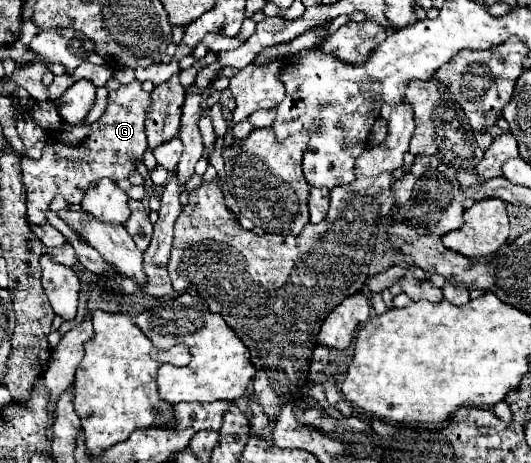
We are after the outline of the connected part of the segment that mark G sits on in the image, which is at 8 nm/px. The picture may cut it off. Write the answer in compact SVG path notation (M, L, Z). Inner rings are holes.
M140 81L120 85L116 91L108 93L108 105L104 115L92 123L90 135L78 145L66 145L64 141L52 139L44 147L40 161L22 163L22 181L26 187L28 223L44 225L46 211L54 197L64 197L70 203L82 201L84 191L94 181L108 177L112 181L128 179L136 171L136 163L142 161L146 151L146 119L150 109L150 93L142 89Z

